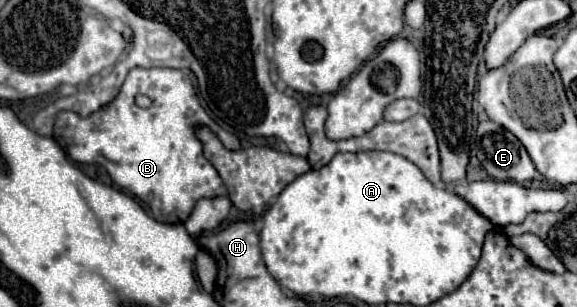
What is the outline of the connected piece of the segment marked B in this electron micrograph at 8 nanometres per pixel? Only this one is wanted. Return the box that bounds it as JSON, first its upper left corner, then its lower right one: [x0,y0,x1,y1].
[55,67,241,223]

